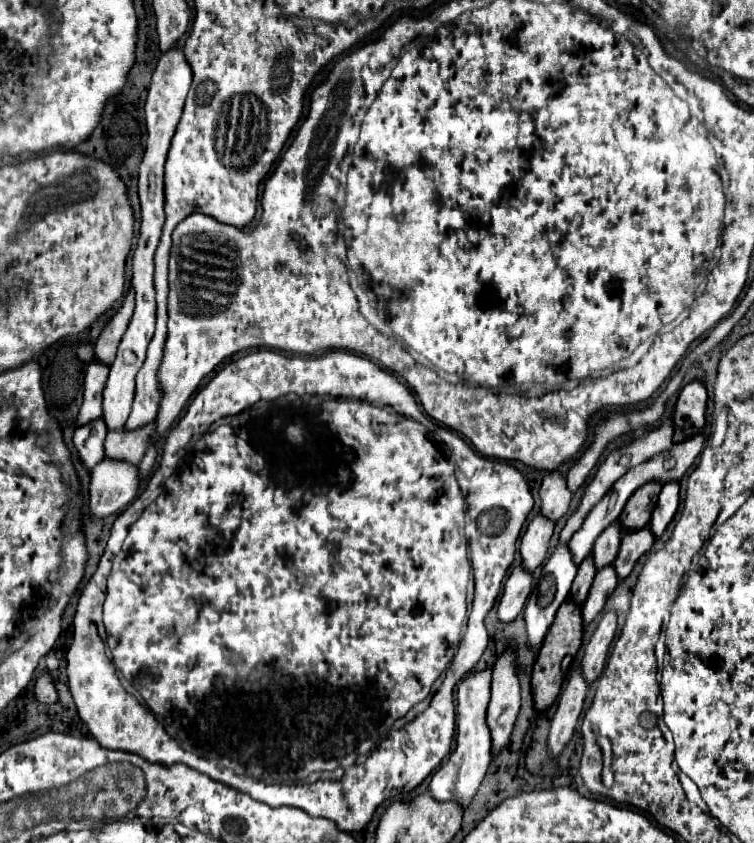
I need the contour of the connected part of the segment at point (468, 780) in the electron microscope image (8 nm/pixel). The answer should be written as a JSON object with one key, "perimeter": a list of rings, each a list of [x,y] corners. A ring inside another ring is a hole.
{"perimeter":[[[491,666],[471,672],[457,688],[457,746],[445,766],[441,766],[429,784],[437,800],[457,800],[463,808],[471,802],[491,760],[491,732],[487,728],[487,704],[491,694]]]}

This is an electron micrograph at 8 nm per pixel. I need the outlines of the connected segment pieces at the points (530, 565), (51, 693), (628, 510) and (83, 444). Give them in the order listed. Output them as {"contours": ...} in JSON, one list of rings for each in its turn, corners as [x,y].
{"contours":[[[[535,514],[533,520],[529,522],[525,534],[521,536],[519,550],[521,550],[523,566],[529,572],[533,572],[545,560],[553,528],[555,528],[555,524],[551,524],[551,520],[547,520],[543,514]]],[[[43,674],[43,676],[37,680],[37,684],[35,684],[35,694],[37,694],[37,698],[39,698],[41,702],[45,702],[45,704],[55,702],[55,698],[57,698],[55,684],[53,684],[53,680],[51,680],[47,674]]],[[[643,484],[643,488],[639,488],[639,492],[635,492],[635,496],[631,496],[631,500],[627,500],[619,520],[623,530],[637,530],[649,524],[657,496],[659,496],[659,484]]],[[[93,420],[91,424],[85,424],[83,428],[75,430],[73,436],[73,444],[83,460],[83,464],[91,470],[103,456],[103,440],[107,436],[107,426],[103,424],[103,420]]]]}

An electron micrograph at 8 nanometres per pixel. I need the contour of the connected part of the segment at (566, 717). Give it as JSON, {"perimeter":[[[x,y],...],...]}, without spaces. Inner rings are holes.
{"perimeter":[[[575,668],[567,682],[567,688],[559,696],[557,710],[551,718],[549,750],[553,756],[559,756],[561,750],[565,748],[565,744],[571,740],[575,726],[577,726],[577,718],[583,710],[587,692],[589,692],[589,684],[587,684],[581,668]]]}

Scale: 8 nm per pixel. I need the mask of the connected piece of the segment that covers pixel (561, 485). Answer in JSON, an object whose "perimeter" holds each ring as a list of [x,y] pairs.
{"perimeter":[[[557,470],[547,472],[543,476],[539,494],[541,494],[541,512],[551,520],[559,520],[571,504],[571,492],[567,488],[567,480]]]}

